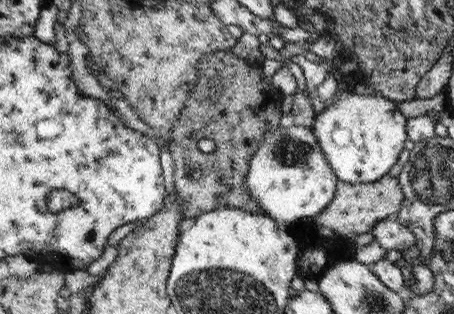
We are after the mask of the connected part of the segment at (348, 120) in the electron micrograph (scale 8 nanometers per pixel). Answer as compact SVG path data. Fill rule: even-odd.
M352 89L332 98L325 105L324 110L314 116L311 130L317 136L320 146L326 152L326 159L330 162L339 181L346 183L372 183L384 178L384 175L394 167L398 155L404 151L407 132L406 117L398 111L398 107L388 101L386 97L376 97L376 94L357 93Z

